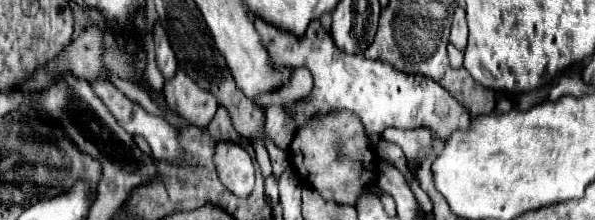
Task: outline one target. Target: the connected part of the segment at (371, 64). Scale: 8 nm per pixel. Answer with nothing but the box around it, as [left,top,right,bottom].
[255,19,471,145]

